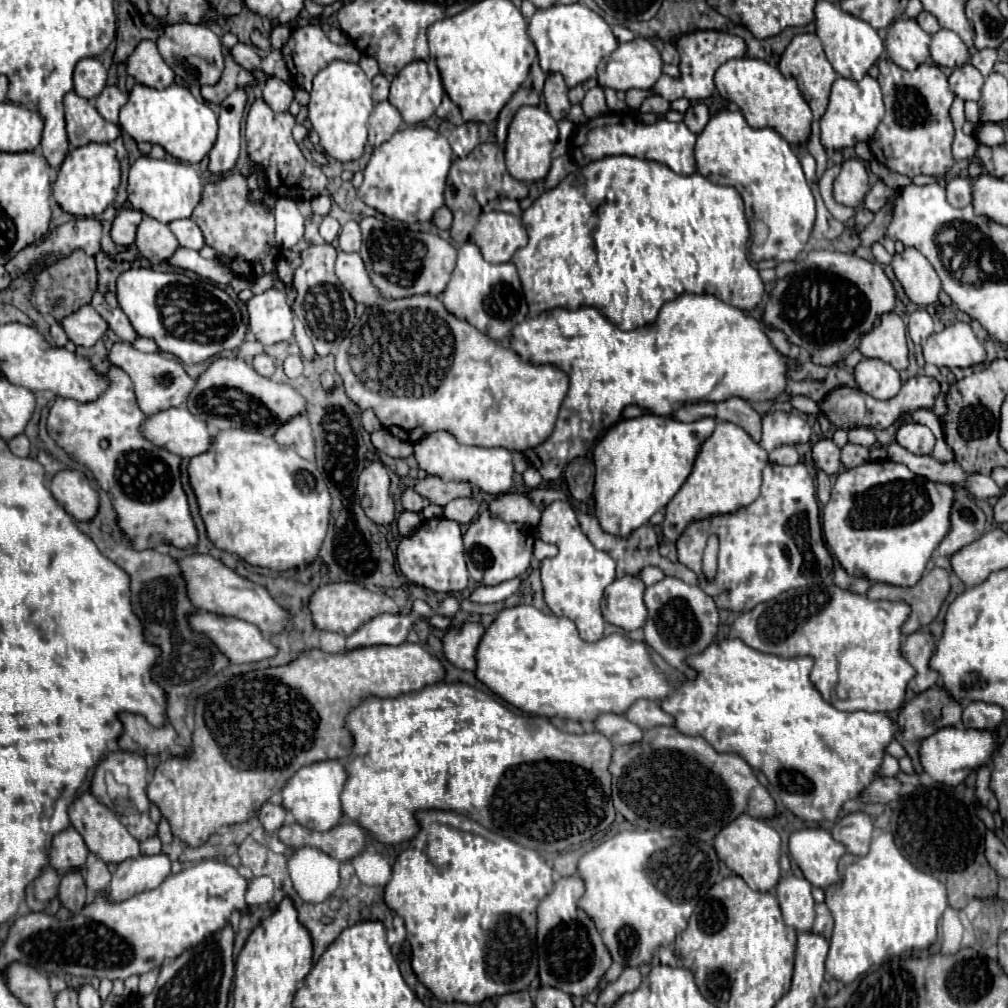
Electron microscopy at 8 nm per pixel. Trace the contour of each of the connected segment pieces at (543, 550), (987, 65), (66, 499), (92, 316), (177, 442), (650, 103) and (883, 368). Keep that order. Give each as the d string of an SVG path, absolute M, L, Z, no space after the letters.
M536 540L536 542L534 542L534 558L536 558L536 560L552 558L552 556L556 556L556 552L558 552L558 548L556 548L554 544L546 544L546 542L542 542L542 540Z
M996 48L978 50L978 52L972 56L972 64L974 64L984 76L988 76L988 74L992 72L992 66L994 66L996 60L998 60L998 50L996 50Z
M80 470L58 472L50 482L50 492L74 520L90 520L98 510L98 492Z
M92 306L80 308L78 312L66 316L60 326L64 328L66 336L76 344L76 346L84 346L90 348L94 346L100 336L104 334L104 320L102 316L98 316L98 312Z
M168 408L146 416L140 434L156 448L164 448L180 458L202 454L212 440L212 432L186 408Z
M650 96L642 104L642 112L652 112L652 114L666 114L670 112L670 102L664 100L662 96Z
M862 358L854 368L854 378L858 388L878 400L894 398L902 386L900 372L890 364L874 358Z

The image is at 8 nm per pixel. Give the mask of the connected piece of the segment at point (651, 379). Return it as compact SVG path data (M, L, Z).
M710 294L678 296L660 308L660 318L656 322L632 332L616 328L592 306L582 306L578 310L554 308L516 324L510 336L510 350L514 350L524 362L536 366L552 364L570 376L570 390L560 408L554 432L544 444L524 450L528 462L544 480L560 478L564 466L570 462L572 448L574 454L578 450L586 454L594 448L600 436L618 424L626 406L636 404L658 416L670 416L674 408L680 408L686 402L720 402L730 396L750 402L774 400L786 386L786 364L760 328L760 322L734 306L722 304L722 300Z

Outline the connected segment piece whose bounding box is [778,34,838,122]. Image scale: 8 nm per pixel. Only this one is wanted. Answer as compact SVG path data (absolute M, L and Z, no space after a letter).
M798 34L798 36L794 36L794 40L788 44L788 48L784 50L784 54L780 56L778 67L784 76L796 78L798 88L800 88L804 100L812 108L814 122L820 122L820 118L824 116L826 106L828 106L830 86L838 78L838 74L832 68L832 64L826 60L824 48L822 48L818 36L816 34Z

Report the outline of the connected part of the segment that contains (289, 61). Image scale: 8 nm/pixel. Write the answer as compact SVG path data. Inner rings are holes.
M300 26L300 28L294 28L292 30L292 36L290 40L282 46L282 54L286 56L286 66L296 82L298 88L310 92L310 86L312 86L312 78L324 68L328 66L330 62L334 60L346 60L346 62L358 62L360 60L360 52L358 48L354 48L352 44L346 44L346 46L340 46L340 44L334 44L328 40L328 36L322 32L320 26Z

